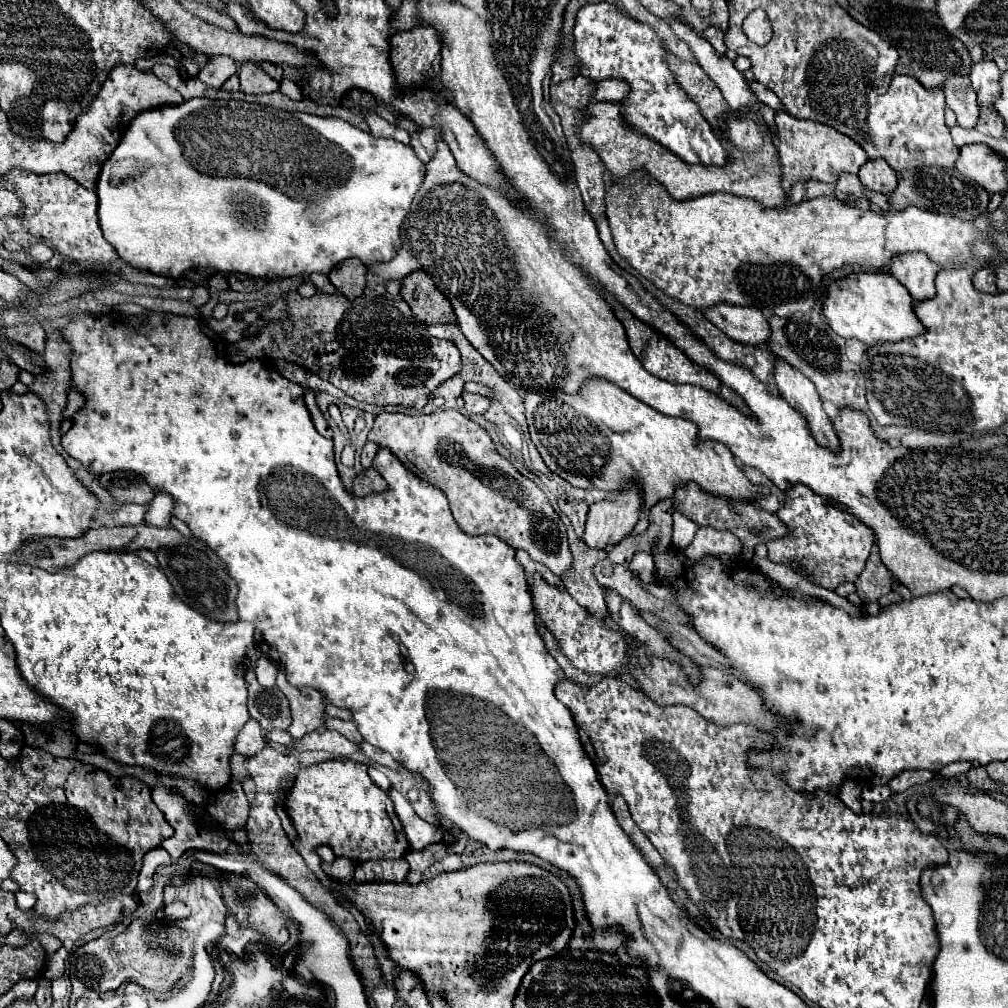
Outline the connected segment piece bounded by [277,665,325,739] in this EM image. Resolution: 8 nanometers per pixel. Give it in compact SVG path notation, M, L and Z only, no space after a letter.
M279 665L277 687L289 699L291 715L293 715L293 723L289 727L289 733L295 739L301 739L307 733L319 731L325 725L325 695L319 689L289 685L283 665Z

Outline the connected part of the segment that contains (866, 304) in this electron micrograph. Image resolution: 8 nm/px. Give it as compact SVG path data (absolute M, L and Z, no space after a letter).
M887 271L865 273L865 277L851 273L831 281L823 299L823 315L837 335L845 339L855 337L867 347L877 343L895 343L925 331L913 313L913 299L909 291Z

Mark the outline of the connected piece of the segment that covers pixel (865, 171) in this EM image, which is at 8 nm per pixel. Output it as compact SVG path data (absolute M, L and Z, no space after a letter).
M883 159L867 161L867 165L859 169L859 179L869 191L883 195L893 193L897 185L897 173Z

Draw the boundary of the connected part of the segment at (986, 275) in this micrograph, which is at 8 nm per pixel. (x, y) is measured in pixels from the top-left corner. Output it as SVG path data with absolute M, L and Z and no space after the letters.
M979 269L973 276L972 283L977 291L983 291L983 293L997 293L993 269Z

